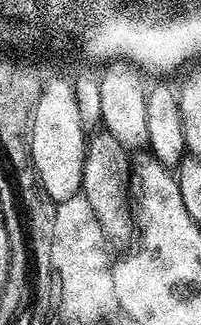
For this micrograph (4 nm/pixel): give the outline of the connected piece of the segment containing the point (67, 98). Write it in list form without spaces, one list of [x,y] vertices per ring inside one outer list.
[[[66,77],[52,78],[40,90],[36,102],[30,106],[30,125],[26,130],[28,150],[35,153],[37,178],[42,189],[49,192],[52,201],[65,203],[67,198],[81,191],[83,184],[82,136],[80,138],[82,117],[76,103],[73,83]]]

